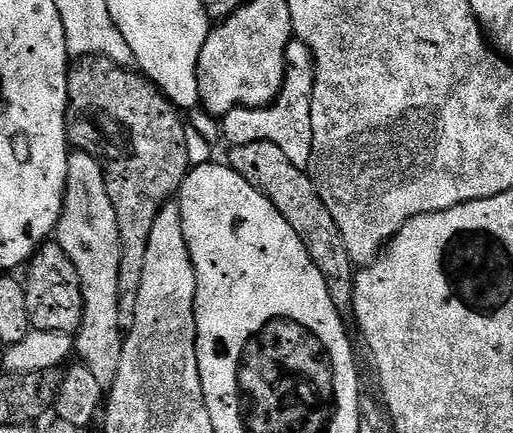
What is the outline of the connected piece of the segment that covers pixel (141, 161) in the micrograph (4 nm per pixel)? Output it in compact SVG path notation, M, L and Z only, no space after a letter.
M83 56L70 67L69 109L65 115L65 122L69 130L69 143L74 149L91 154L99 162L99 166L105 175L107 194L111 194L111 206L115 206L115 214L119 222L119 242L121 243L121 262L119 264L121 297L119 298L119 310L121 311L121 330L125 334L133 329L133 323L135 322L135 302L139 294L139 282L143 282L143 262L147 262L147 241L151 239L151 226L155 226L155 218L159 214L161 207L170 203L180 193L181 184L191 171L189 151L187 150L187 125L181 121L181 116L182 113L167 99L165 93L148 76L134 70L132 67L116 64L111 58L106 56Z

